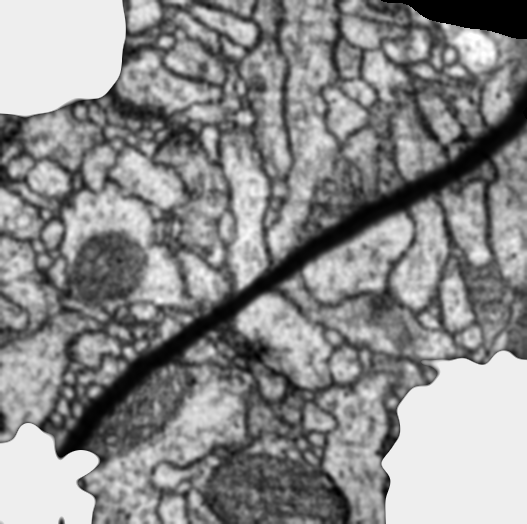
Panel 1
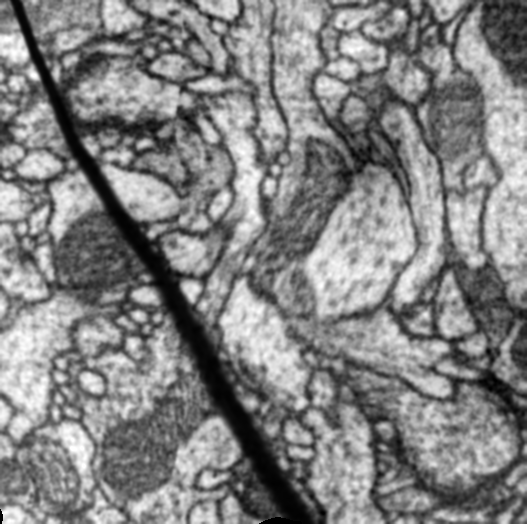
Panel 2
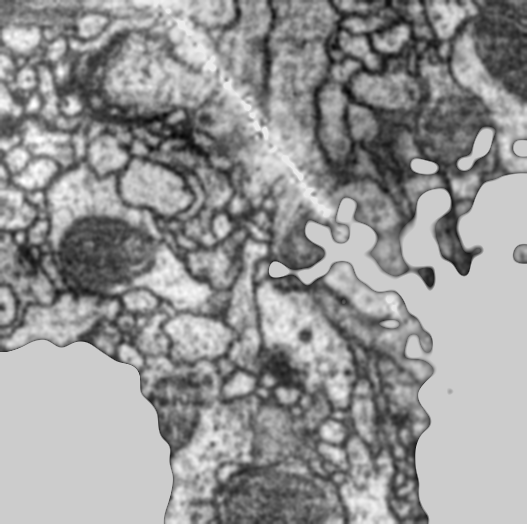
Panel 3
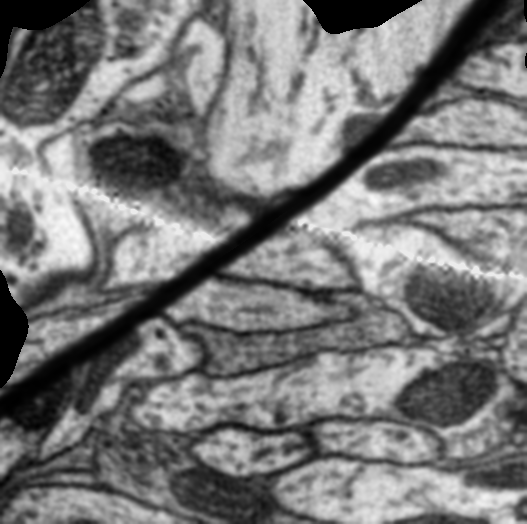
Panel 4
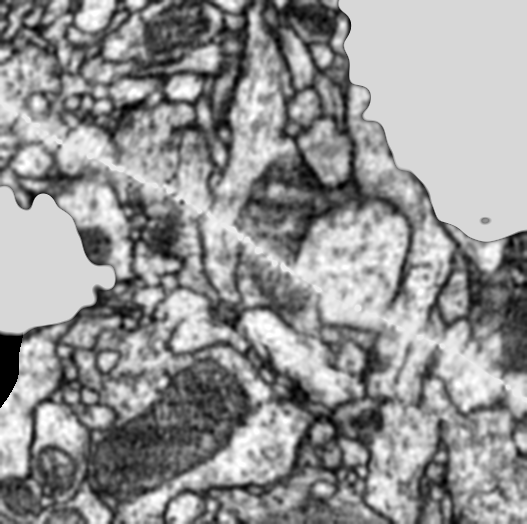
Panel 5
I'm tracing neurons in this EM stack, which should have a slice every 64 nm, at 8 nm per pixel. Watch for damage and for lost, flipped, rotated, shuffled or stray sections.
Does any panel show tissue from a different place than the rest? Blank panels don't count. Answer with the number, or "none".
4

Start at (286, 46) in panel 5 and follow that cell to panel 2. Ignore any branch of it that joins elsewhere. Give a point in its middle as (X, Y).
(330, 92)

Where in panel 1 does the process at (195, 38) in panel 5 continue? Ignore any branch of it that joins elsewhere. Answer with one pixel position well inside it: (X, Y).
(188, 59)

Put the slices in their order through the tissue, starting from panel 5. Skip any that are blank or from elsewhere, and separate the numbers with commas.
5, 1, 2, 3

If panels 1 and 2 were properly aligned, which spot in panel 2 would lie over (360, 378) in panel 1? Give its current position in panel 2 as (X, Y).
(338, 392)

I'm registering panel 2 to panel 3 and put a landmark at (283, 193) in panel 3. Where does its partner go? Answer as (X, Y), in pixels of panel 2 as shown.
(290, 167)

